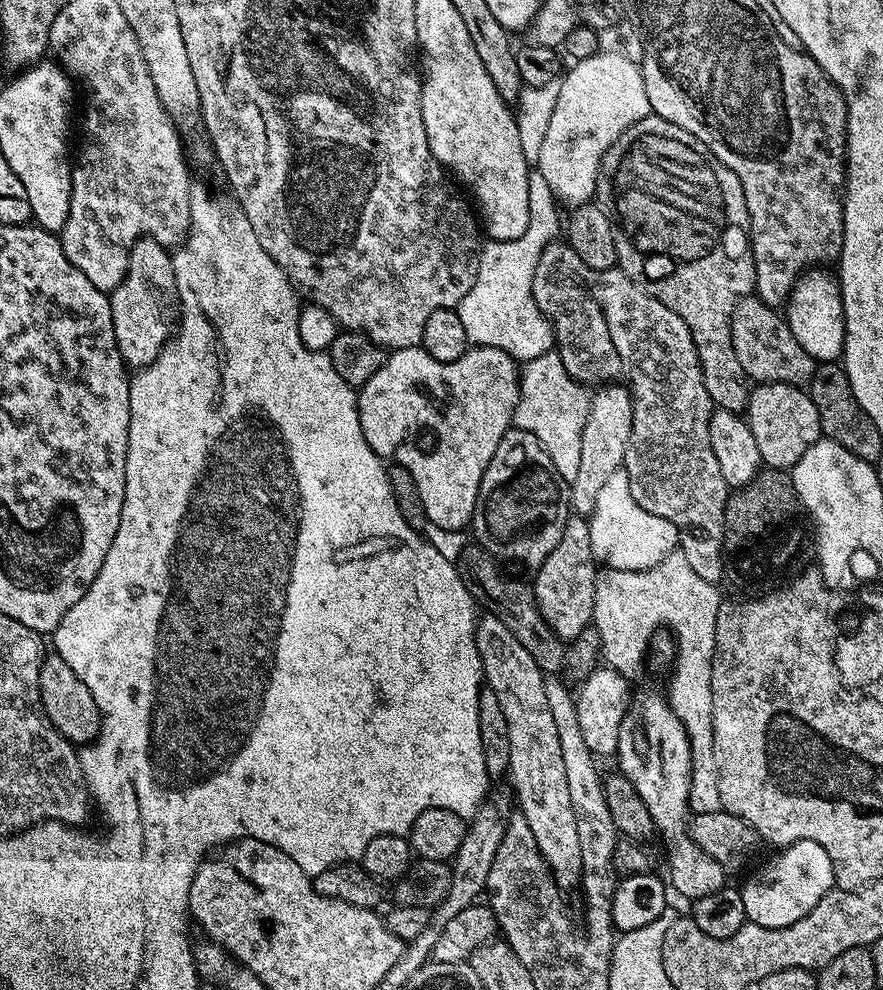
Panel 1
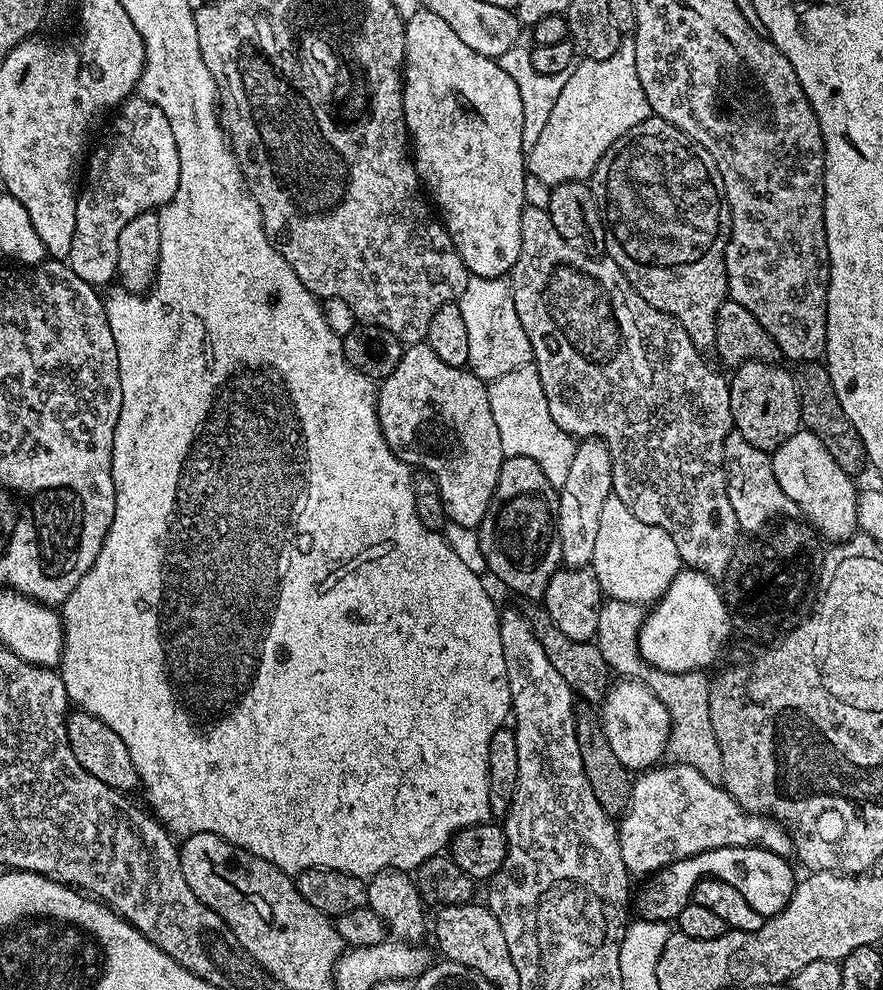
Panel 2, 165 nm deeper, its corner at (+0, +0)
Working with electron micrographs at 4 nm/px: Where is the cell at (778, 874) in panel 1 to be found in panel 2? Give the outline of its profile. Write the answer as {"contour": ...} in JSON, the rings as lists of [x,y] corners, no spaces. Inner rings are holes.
{"contour":[[[715,848],[673,864],[667,864],[660,871],[651,873],[644,889],[634,896],[634,912],[642,920],[675,921],[684,907],[692,900],[692,892],[698,882],[705,878],[726,882],[734,886],[746,898],[750,908],[758,914],[776,916],[790,902],[792,891],[796,889],[798,876],[792,873],[789,861],[765,848]]]}

